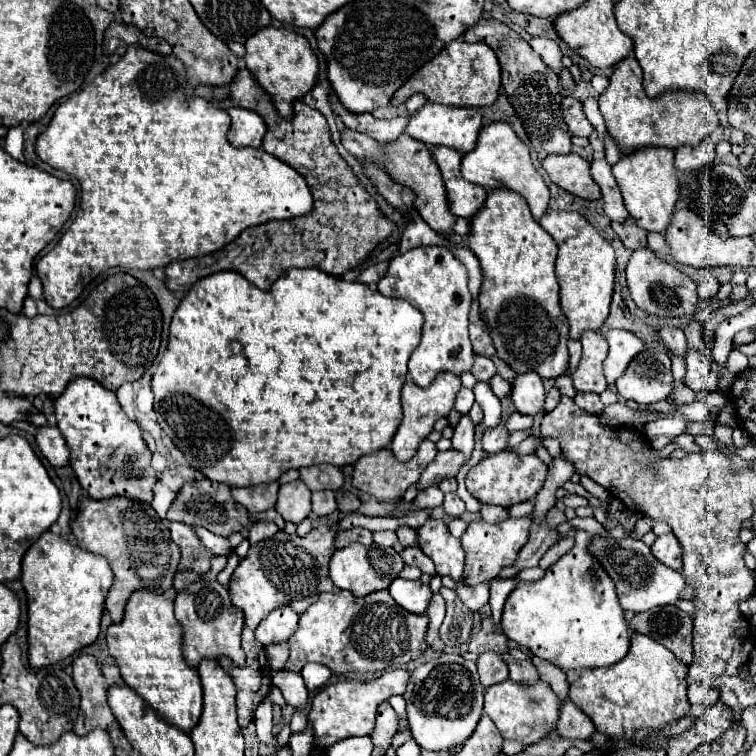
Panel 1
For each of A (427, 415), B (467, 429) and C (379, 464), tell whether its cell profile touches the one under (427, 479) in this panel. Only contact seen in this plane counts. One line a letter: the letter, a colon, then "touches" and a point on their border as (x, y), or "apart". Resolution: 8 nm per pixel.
A: apart
B: touches (460, 452)
C: touches (426, 466)

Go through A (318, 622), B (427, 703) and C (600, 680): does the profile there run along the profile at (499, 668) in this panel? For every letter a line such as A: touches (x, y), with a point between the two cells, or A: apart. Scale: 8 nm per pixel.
A: apart
B: touches (478, 676)
C: apart

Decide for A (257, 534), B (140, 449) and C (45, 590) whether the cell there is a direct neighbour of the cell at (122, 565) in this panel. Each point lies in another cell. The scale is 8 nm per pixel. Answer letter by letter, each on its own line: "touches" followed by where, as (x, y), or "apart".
A: apart
B: touches (116, 496)
C: touches (107, 562)

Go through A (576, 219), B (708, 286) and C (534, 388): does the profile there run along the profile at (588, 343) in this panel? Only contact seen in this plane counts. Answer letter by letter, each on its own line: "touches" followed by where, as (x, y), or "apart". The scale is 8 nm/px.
A: touches (587, 330)
B: apart
C: apart

